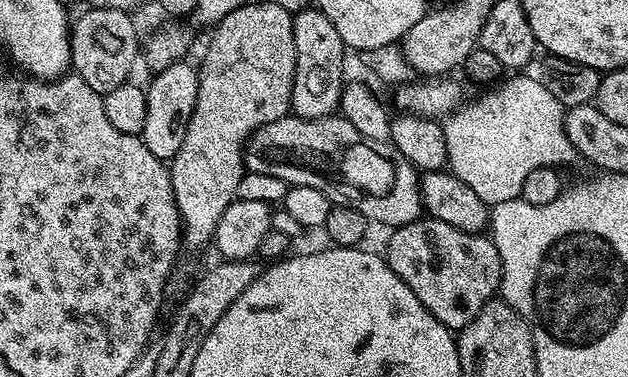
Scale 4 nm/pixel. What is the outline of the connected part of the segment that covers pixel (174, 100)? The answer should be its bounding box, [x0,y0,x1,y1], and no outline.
[140,59,198,163]

